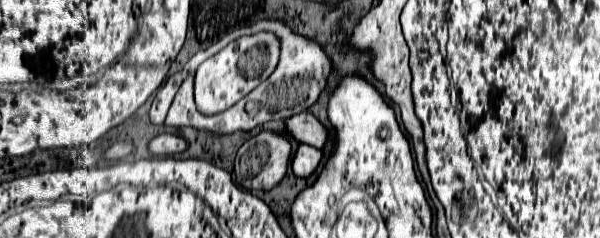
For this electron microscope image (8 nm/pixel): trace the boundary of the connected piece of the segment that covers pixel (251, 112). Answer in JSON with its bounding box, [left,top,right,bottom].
[166,19,334,133]

